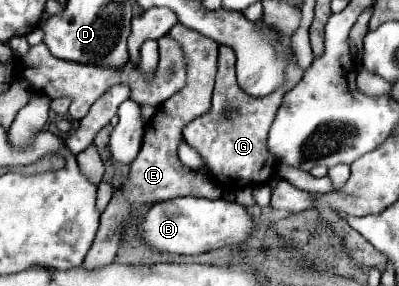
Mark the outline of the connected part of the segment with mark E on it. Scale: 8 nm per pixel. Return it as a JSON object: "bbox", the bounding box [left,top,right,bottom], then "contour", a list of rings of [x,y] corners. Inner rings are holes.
{"bbox":[82,23,222,269],"contour":[[[180,23],[170,31],[170,37],[176,39],[186,55],[186,65],[188,65],[188,77],[186,85],[182,91],[172,95],[168,101],[164,101],[156,115],[150,119],[150,123],[144,129],[144,141],[138,157],[130,163],[130,175],[128,183],[114,193],[112,201],[108,203],[106,211],[100,215],[100,227],[94,237],[94,243],[82,263],[84,269],[96,269],[96,267],[106,267],[114,261],[118,243],[120,243],[120,229],[122,223],[126,221],[132,205],[140,203],[156,203],[164,199],[174,199],[174,197],[206,197],[206,199],[218,199],[222,197],[222,187],[210,179],[206,173],[196,173],[188,167],[184,167],[176,155],[178,145],[182,143],[182,129],[186,123],[196,119],[198,115],[206,113],[210,109],[210,99],[212,99],[212,87],[214,87],[214,75],[216,75],[216,59],[218,59],[218,43],[212,39],[206,39],[204,35],[198,35],[196,31],[190,31],[182,27]]]}

